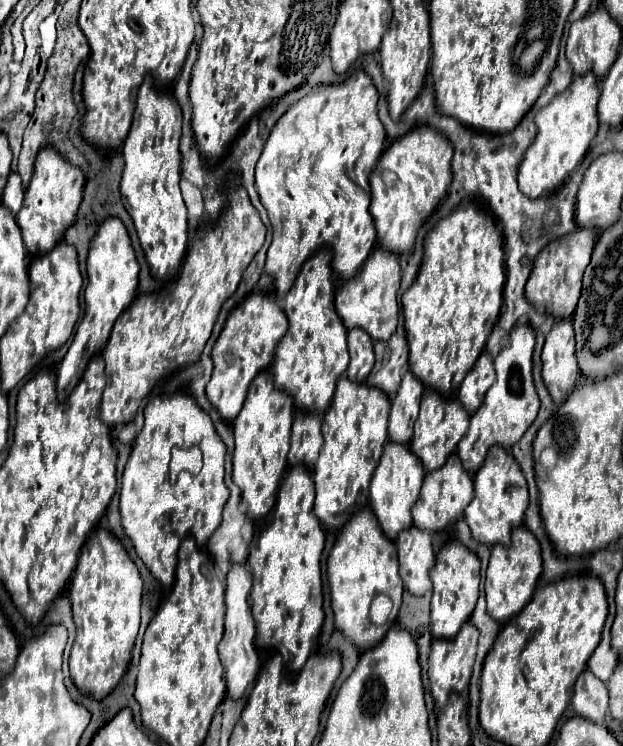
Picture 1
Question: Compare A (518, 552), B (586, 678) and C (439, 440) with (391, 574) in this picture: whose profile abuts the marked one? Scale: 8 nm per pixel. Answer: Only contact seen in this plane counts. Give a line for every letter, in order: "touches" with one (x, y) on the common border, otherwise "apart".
A: apart
B: apart
C: apart

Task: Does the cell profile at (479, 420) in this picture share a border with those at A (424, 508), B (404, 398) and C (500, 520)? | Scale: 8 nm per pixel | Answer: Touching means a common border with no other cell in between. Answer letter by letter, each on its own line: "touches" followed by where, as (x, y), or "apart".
A: touches (463, 463)
B: apart
C: touches (488, 454)

